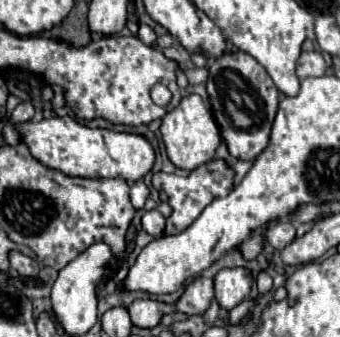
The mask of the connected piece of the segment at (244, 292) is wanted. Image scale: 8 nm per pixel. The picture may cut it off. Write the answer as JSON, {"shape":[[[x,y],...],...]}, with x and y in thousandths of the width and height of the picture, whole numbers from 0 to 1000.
{"shape":[[[662,795],[632,819],[632,890],[656,920],[679,920],[732,878],[738,837],[726,795]]]}

